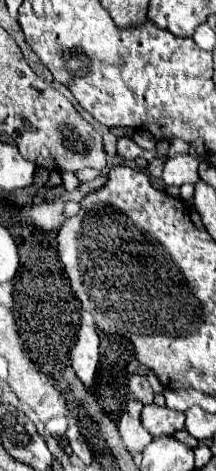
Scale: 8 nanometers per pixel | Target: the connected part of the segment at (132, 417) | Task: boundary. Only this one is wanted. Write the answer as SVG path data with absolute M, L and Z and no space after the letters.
M129 400L125 412L121 414L121 420L119 420L119 432L131 454L141 452L153 440L151 434L141 424L141 408L143 408L141 400Z

